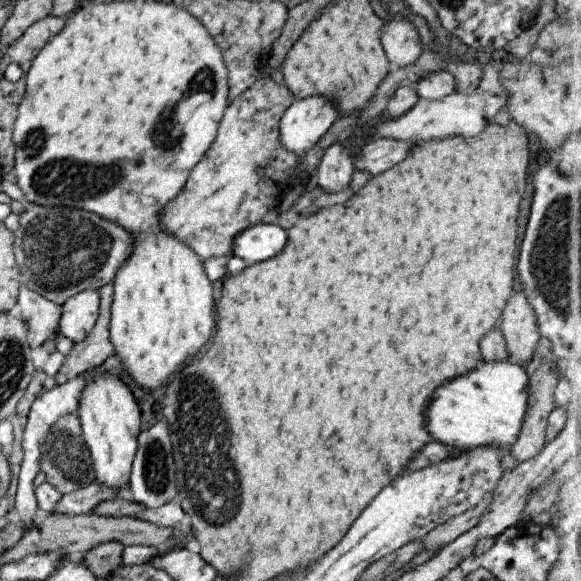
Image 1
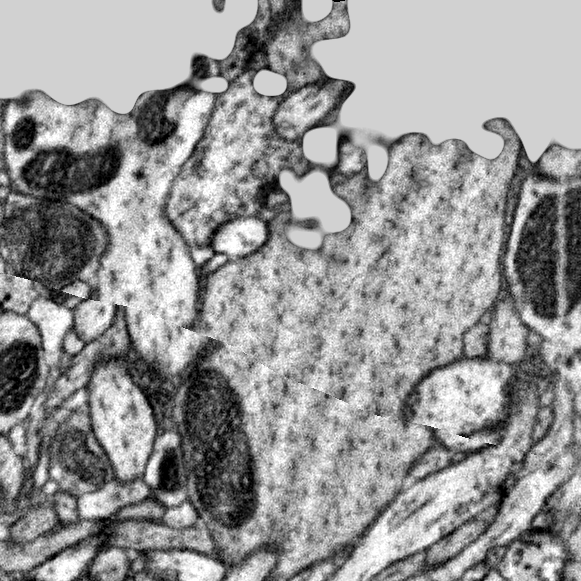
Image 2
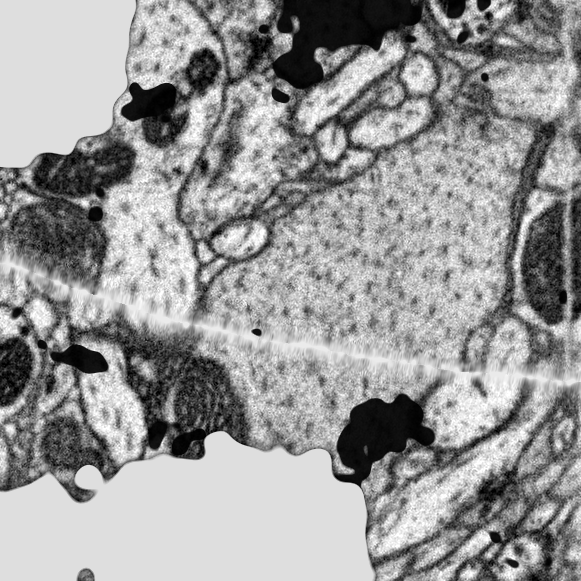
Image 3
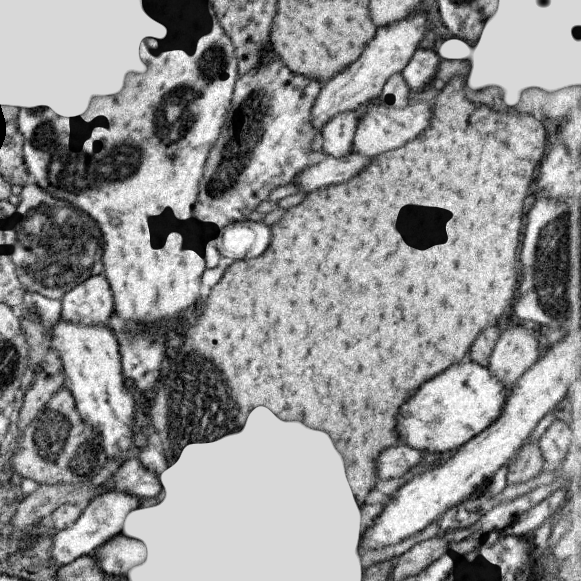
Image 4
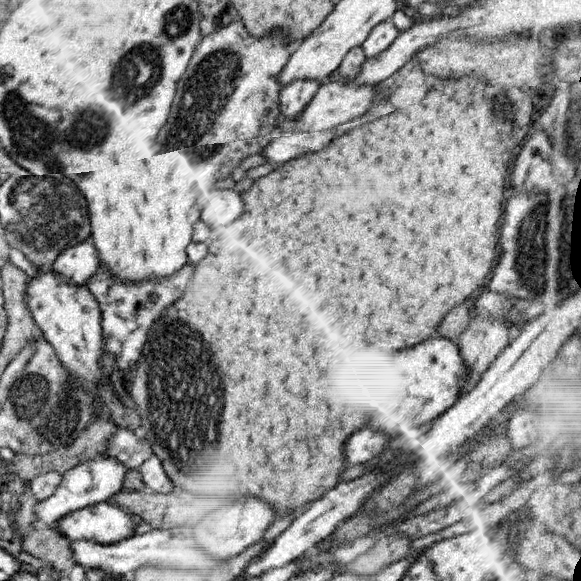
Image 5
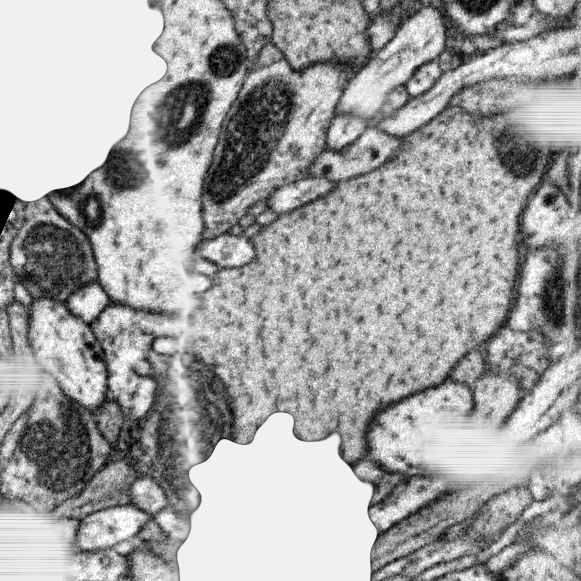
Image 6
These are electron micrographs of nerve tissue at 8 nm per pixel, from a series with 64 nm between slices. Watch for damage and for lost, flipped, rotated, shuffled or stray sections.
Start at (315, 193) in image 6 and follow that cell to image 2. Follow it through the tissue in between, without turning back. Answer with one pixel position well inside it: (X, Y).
(352, 157)

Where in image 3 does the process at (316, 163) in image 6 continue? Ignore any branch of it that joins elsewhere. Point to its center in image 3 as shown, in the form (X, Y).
(378, 128)

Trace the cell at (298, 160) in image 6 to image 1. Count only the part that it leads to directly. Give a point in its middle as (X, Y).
(241, 183)

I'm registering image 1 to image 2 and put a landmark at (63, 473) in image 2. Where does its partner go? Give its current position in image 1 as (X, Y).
(49, 469)

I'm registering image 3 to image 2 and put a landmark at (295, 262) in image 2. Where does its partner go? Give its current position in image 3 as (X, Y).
(301, 264)

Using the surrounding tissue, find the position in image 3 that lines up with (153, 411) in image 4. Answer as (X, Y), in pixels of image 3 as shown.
(161, 413)

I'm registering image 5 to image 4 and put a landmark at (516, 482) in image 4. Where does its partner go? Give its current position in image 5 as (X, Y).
(483, 460)

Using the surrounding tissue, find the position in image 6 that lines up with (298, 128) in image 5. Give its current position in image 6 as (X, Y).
(342, 171)

